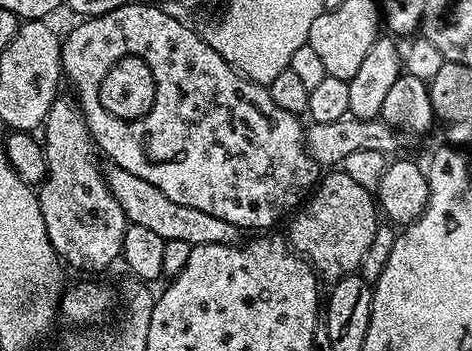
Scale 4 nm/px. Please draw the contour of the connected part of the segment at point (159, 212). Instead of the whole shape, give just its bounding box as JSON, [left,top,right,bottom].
[103,164,240,247]

